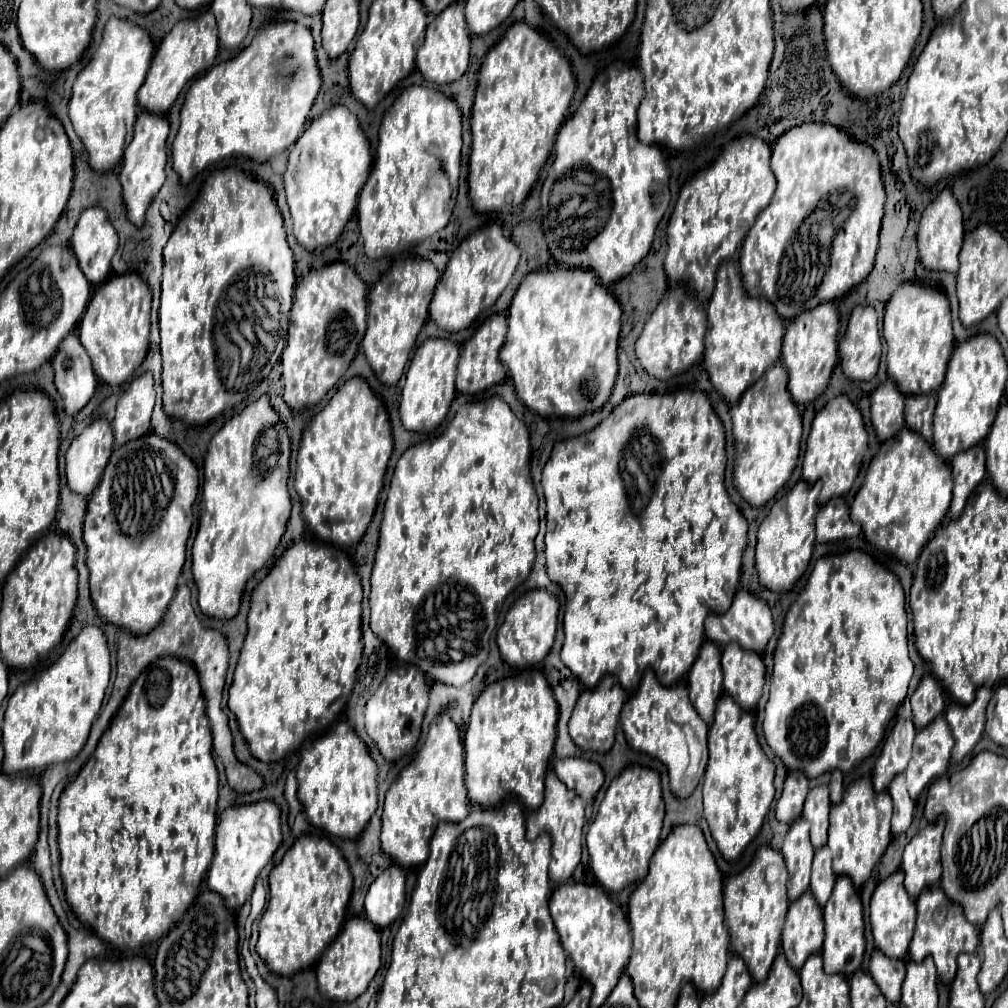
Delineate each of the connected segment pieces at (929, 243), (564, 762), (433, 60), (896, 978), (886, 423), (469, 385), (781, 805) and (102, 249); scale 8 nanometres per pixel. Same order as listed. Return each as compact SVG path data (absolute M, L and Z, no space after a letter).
M945 189L923 213L919 231L917 231L917 247L921 265L929 271L947 271L955 273L959 269L959 251L963 245L963 215L957 199L953 197L951 189Z
M555 759L553 769L559 781L583 797L583 801L591 801L603 785L603 769L587 759Z
M463 1L451 3L443 13L439 13L427 25L425 39L423 39L421 47L417 49L415 65L427 81L453 83L453 81L461 79L461 75L469 67L469 41L471 41L471 33L465 23L465 3Z
M875 951L871 955L869 971L885 999L897 1005L901 999L901 981L905 979L905 959L889 959L881 951Z
M887 379L871 393L871 421L879 441L887 441L895 437L903 427L903 409L905 395L897 389L897 385Z
M493 315L463 345L461 357L459 357L459 369L457 369L457 391L459 393L475 395L475 393L479 393L487 387L493 387L493 385L501 383L507 377L507 371L505 371L503 363L499 361L499 349L505 341L505 333L507 333L505 315Z
M791 771L791 773L787 775L783 795L779 797L777 807L775 807L777 821L789 825L793 819L801 817L803 803L805 803L807 793L809 793L809 779L805 777L805 773L801 773L801 771Z
M89 207L85 213L81 213L69 247L75 251L79 269L83 271L83 275L87 277L87 281L91 285L99 285L109 277L109 273L111 273L111 257L117 251L117 233L115 233L107 213L101 207Z

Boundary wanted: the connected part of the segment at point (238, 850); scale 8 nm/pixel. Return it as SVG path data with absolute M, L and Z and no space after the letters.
M273 801L229 807L219 815L219 825L215 835L215 857L207 873L207 885L211 891L223 897L227 909L235 911L251 897L259 871L271 861L273 853L277 851L281 843L279 815L281 811Z

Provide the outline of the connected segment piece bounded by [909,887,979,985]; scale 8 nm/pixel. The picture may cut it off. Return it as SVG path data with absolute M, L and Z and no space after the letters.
M941 887L927 889L919 895L917 927L915 927L911 947L909 947L909 957L913 957L913 961L921 961L921 957L933 957L933 961L937 965L939 981L951 985L951 981L955 977L955 969L957 969L957 955L959 953L977 953L977 947L979 947L979 929L965 919L961 907L953 905Z

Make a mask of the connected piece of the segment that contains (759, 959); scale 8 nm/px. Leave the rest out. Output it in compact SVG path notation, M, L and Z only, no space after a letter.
M761 847L755 853L751 865L737 877L729 877L725 883L725 925L731 937L731 951L747 963L755 983L765 981L769 969L779 953L781 929L785 923L785 913L789 909L787 899L787 869L785 859L773 847Z

